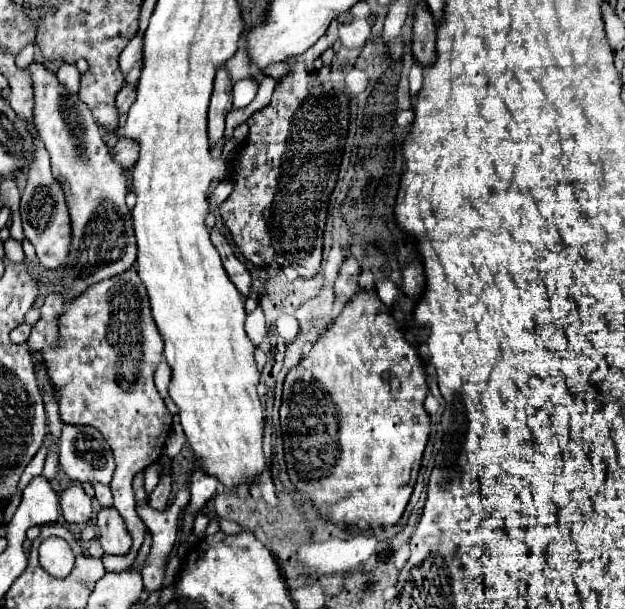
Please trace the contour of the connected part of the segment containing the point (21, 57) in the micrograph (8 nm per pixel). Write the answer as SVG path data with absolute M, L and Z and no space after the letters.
M30 42L26 48L22 48L22 50L16 54L16 66L18 66L18 68L24 68L24 66L28 66L32 60L34 60L34 42Z

